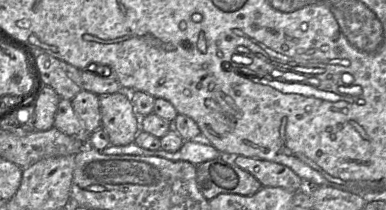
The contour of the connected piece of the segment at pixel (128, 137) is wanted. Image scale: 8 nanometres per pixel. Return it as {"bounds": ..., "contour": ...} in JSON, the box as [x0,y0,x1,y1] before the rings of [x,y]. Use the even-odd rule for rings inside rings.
{"bounds":[99,90,140,146],"contour":[[[121,90],[99,97],[101,127],[107,132],[110,144],[123,146],[134,142],[140,131],[140,117],[130,94]]]}

